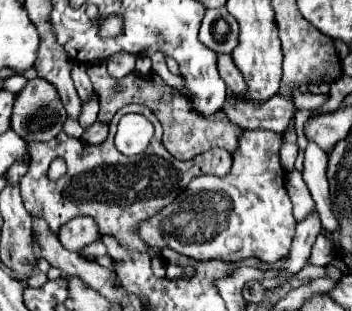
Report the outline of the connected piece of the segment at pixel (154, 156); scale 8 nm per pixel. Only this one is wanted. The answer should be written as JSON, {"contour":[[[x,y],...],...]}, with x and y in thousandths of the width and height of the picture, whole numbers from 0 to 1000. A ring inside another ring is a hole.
{"contour":[[[355,338],[349,350],[338,350],[310,395],[310,441],[281,466],[253,466],[173,421],[145,453],[82,460],[82,479],[88,479],[88,524],[82,524],[82,550],[60,576],[60,633],[65,633],[71,672],[88,691],[128,698],[128,711],[156,749],[168,743],[173,723],[185,723],[207,698],[230,698],[230,691],[264,698],[287,762],[315,756],[332,775],[349,775],[361,801],[384,801],[401,814],[423,807],[423,788],[406,781],[395,762],[395,723],[406,711],[452,685],[509,621],[520,621],[548,569],[560,563],[634,569],[656,543],[656,492],[622,473],[543,518],[503,518],[497,505],[486,505],[486,492],[463,479],[457,402],[446,376],[429,363],[429,350],[406,338]],[[361,363],[401,363],[440,408],[423,473],[401,498],[384,498],[384,505],[344,498],[321,460],[332,389]],[[162,505],[185,518],[190,556],[168,569],[162,582],[145,582],[134,569],[134,543],[145,518]]]}

